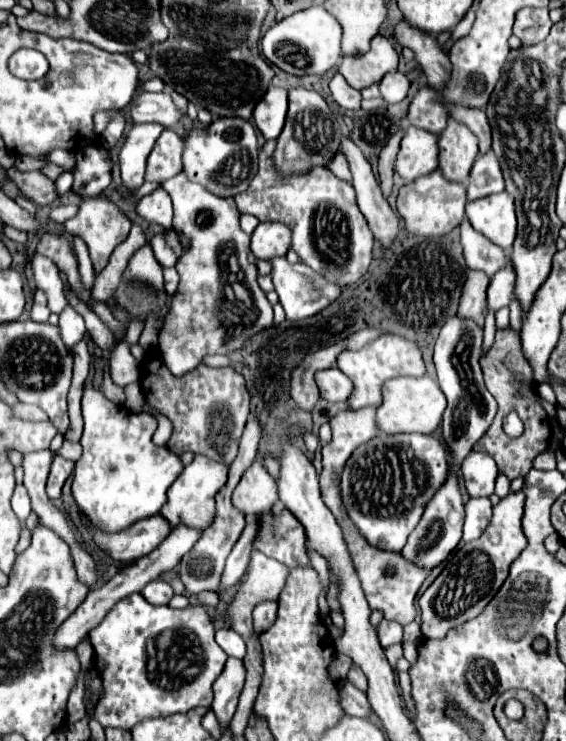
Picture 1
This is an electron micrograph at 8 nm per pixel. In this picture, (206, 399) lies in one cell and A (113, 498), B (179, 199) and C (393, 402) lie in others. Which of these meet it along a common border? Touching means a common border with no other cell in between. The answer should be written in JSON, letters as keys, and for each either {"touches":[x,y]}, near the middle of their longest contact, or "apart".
{"A":{"touches":[171,451]},"B":{"touches":[168,368]},"C":"apart"}

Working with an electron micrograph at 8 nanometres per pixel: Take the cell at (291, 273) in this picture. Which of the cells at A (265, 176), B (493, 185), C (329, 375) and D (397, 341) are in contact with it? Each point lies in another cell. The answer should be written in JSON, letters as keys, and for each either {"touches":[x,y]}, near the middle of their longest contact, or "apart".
{"A":{"touches":[320,275]},"B":"apart","C":"apart","D":"apart"}

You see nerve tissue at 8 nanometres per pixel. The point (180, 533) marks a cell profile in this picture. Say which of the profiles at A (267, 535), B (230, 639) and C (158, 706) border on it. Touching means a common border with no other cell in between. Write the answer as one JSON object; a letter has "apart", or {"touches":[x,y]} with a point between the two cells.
{"A":"apart","B":"apart","C":{"touches":[111,608]}}

